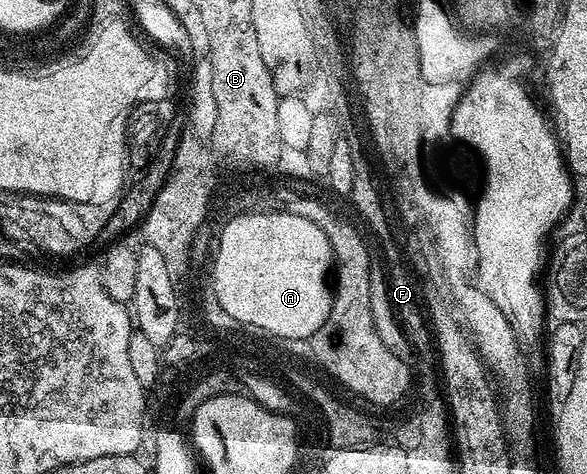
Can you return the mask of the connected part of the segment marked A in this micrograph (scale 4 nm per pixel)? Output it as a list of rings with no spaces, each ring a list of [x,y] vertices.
[[[238,212],[235,218],[227,224],[216,238],[214,258],[214,287],[212,293],[218,298],[220,308],[239,323],[255,325],[265,330],[278,330],[279,336],[306,337],[308,331],[315,330],[320,316],[329,316],[332,301],[332,267],[335,265],[333,246],[325,232],[312,220],[304,220],[304,216],[269,212]]]

